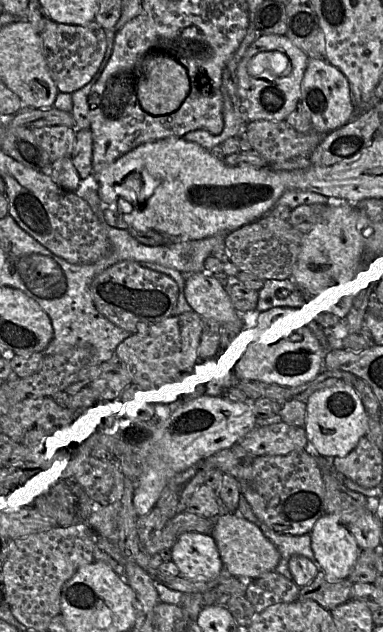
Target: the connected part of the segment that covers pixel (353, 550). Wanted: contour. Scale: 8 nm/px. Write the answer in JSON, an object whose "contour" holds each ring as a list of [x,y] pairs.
{"contour":[[[323,514],[311,532],[311,548],[321,569],[335,580],[347,579],[362,551],[338,516]]]}

